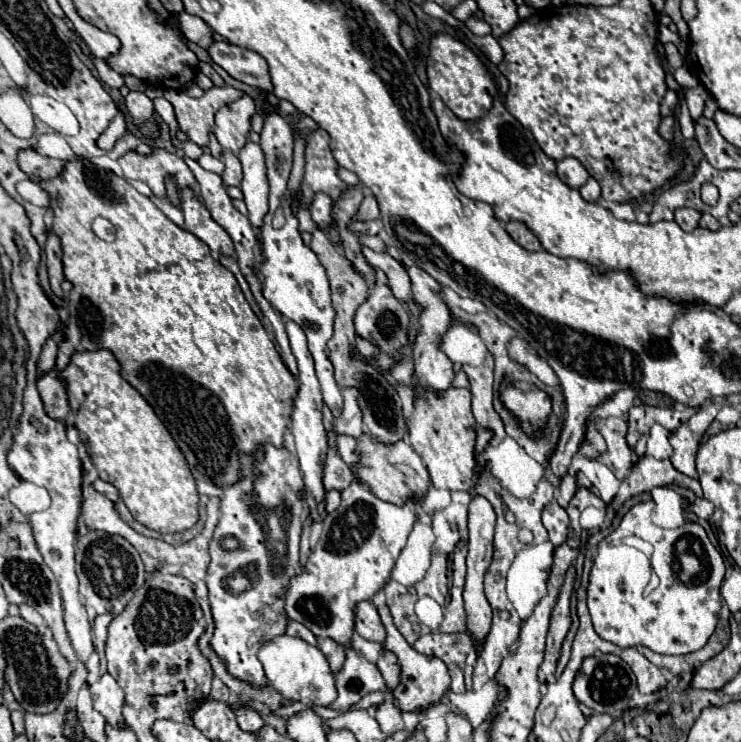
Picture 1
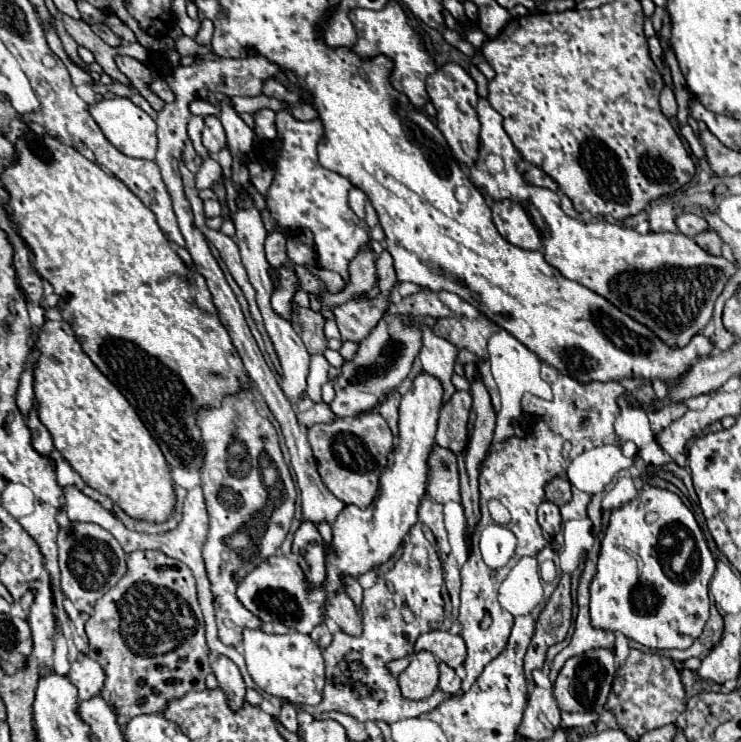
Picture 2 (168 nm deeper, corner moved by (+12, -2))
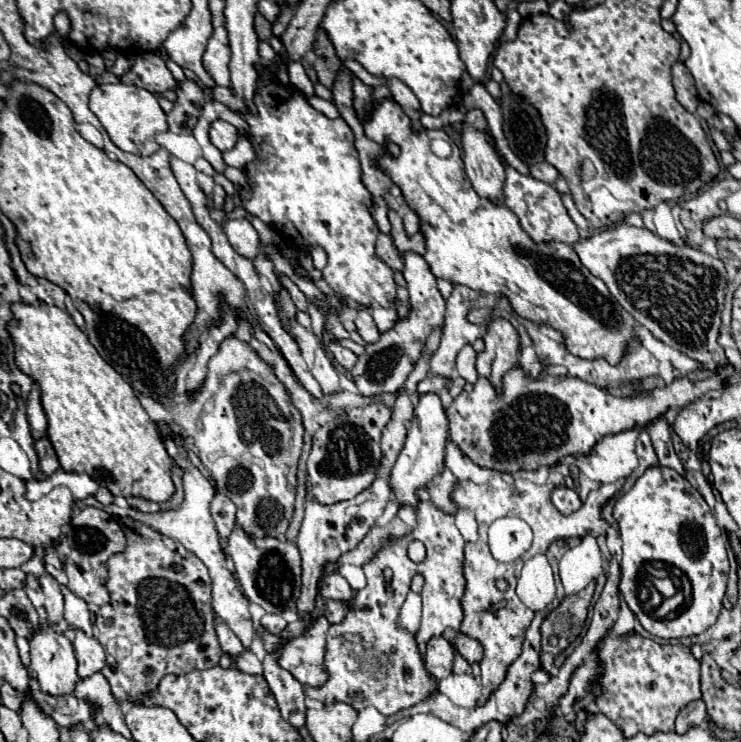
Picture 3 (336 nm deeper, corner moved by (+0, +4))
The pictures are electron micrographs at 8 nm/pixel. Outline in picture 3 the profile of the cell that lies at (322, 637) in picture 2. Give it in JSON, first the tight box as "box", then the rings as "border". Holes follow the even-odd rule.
{"box":[324,600,348,624],"border":[[[326,600],[326,610],[324,610],[324,614],[326,614],[328,622],[338,624],[340,620],[344,620],[346,610],[348,610],[348,604],[346,604],[346,602],[340,602],[340,600]]]}

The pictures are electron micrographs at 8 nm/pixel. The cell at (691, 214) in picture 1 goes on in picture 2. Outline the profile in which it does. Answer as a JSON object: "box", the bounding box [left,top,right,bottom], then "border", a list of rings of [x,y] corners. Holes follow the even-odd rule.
{"box":[674,214,708,238],"border":[[[680,214],[680,216],[676,216],[674,222],[676,222],[678,230],[682,234],[690,236],[690,238],[694,238],[698,232],[702,232],[702,230],[708,228],[706,220],[702,216],[696,216],[696,214]]]}

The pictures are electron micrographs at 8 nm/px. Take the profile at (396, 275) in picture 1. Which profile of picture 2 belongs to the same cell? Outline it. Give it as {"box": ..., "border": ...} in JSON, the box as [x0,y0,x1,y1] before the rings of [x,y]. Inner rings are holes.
{"box":[308,412,394,508],"border":[[[378,412],[360,414],[356,418],[332,420],[308,428],[308,440],[318,462],[318,474],[328,490],[344,504],[366,508],[376,492],[382,470],[388,464],[388,454],[394,452],[394,436]]]}

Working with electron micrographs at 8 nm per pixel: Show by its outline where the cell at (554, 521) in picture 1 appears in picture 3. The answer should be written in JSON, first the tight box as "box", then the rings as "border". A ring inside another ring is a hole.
{"box":[552,486,582,514],"border":[[[558,486],[552,492],[552,502],[564,514],[572,514],[572,512],[576,512],[582,506],[582,502],[578,498],[578,492],[572,490],[572,488],[568,488],[568,486]]]}

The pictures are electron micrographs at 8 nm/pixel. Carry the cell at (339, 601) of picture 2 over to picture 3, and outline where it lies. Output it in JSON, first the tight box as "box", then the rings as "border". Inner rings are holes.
{"box":[320,572,352,602],"border":[[[332,572],[332,574],[322,576],[322,580],[320,580],[320,596],[324,600],[334,598],[334,600],[348,602],[350,596],[352,596],[352,588],[338,572]]]}

